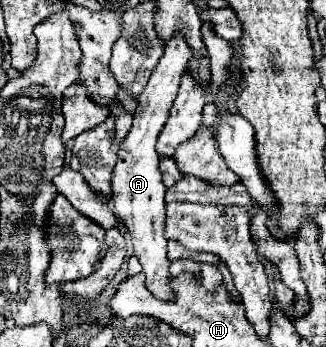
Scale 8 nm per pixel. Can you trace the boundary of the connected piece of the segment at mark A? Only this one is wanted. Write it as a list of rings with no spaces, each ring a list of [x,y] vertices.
[[[176,33],[170,39],[170,43],[166,45],[164,55],[158,61],[156,69],[152,71],[146,89],[138,97],[138,107],[134,111],[134,125],[118,151],[118,163],[114,167],[114,179],[112,179],[112,201],[114,201],[118,217],[126,225],[126,231],[132,239],[134,255],[138,257],[140,265],[144,267],[146,287],[150,289],[150,293],[154,293],[154,297],[158,297],[162,301],[174,299],[174,291],[168,285],[172,275],[168,271],[168,265],[170,265],[170,261],[166,259],[166,243],[168,241],[164,237],[164,213],[166,213],[164,191],[166,191],[166,187],[164,187],[162,175],[158,171],[160,157],[156,153],[156,139],[168,119],[174,97],[178,93],[180,79],[184,75],[184,69],[186,69],[186,63],[190,57],[192,57],[190,47],[186,45],[184,37],[180,33]]]

